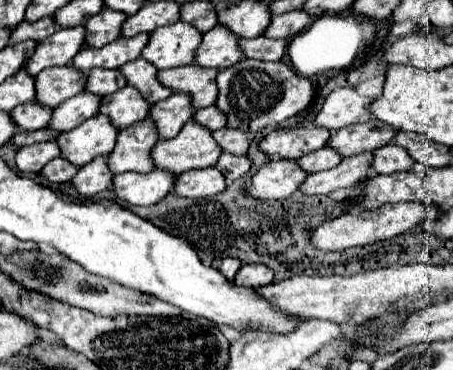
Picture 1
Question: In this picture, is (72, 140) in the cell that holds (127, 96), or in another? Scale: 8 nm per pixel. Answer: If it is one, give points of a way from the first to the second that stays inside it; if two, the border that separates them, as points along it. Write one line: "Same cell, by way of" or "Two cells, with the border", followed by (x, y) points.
Two cells, with the border (99, 112), (101, 114), (108, 115), (109, 120), (111, 120), (111, 122), (113, 123), (113, 126), (116, 126), (118, 129), (121, 130)

